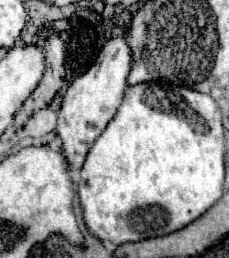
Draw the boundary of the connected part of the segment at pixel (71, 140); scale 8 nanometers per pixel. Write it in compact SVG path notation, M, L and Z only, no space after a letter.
M115 26L111 30L111 38L103 44L99 50L95 62L91 68L73 80L73 84L67 88L67 94L63 98L61 110L59 110L59 120L57 120L57 132L63 142L63 152L71 164L73 170L81 170L85 156L97 136L105 130L109 120L115 116L115 112L121 106L125 88L127 88L127 76L133 64L131 48L127 44L127 28Z

